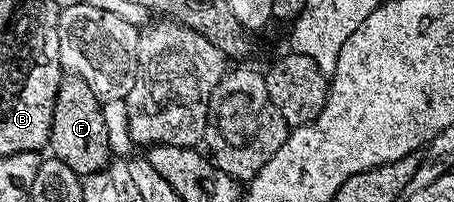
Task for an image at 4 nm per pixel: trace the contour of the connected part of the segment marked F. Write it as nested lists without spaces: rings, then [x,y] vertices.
[[[66,74],[56,92],[56,108],[52,116],[52,128],[48,150],[53,157],[60,159],[72,172],[80,176],[95,174],[110,165],[110,126],[106,123],[102,99],[80,80],[80,76]]]

